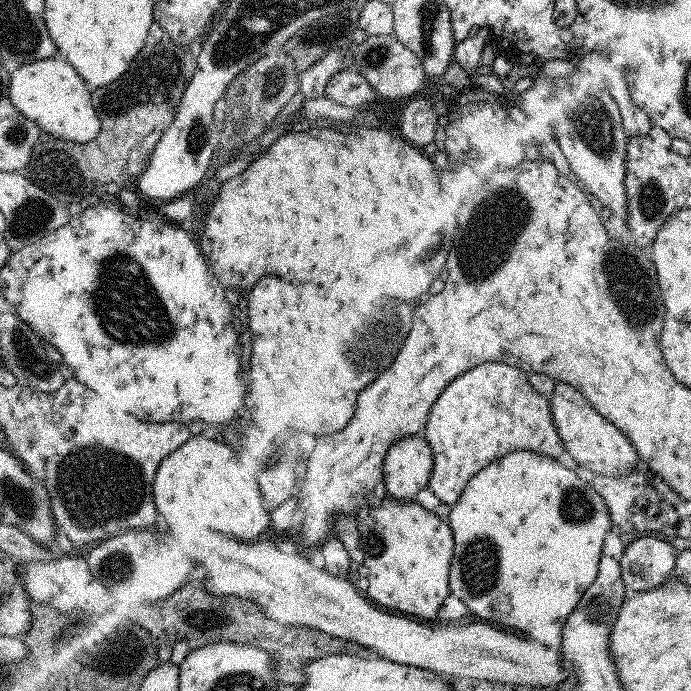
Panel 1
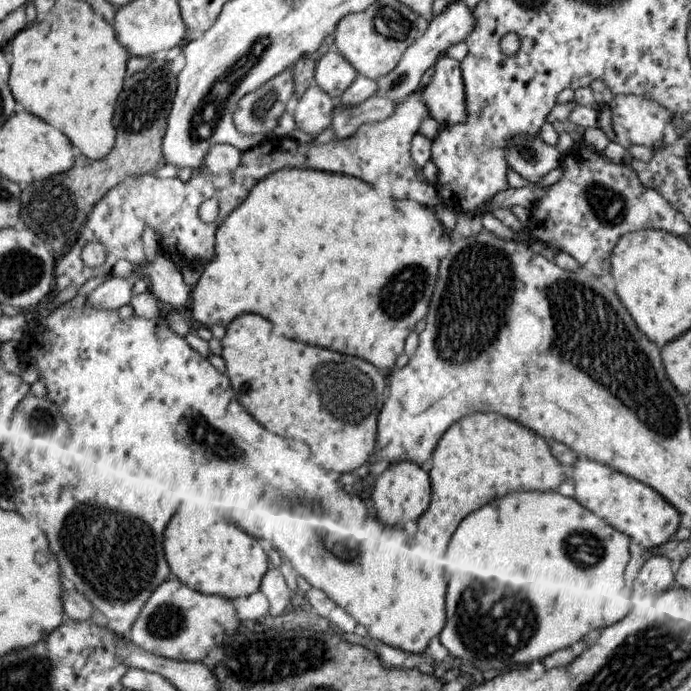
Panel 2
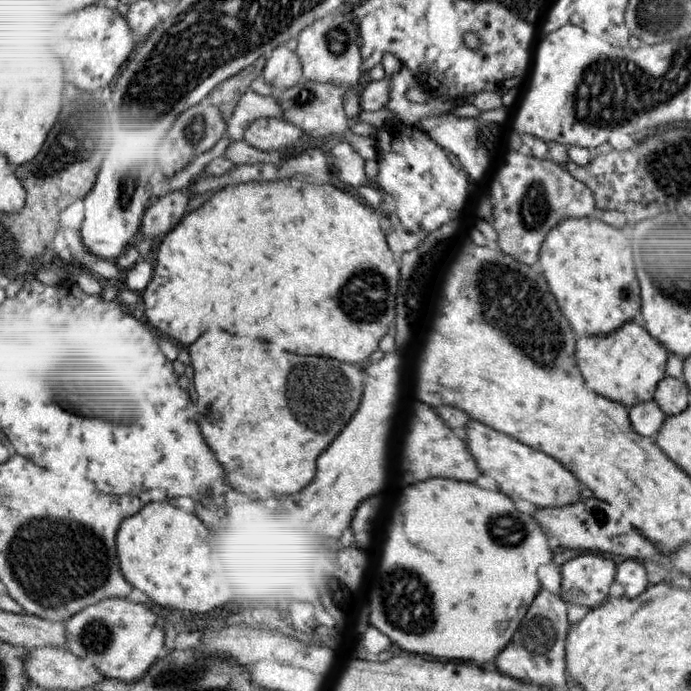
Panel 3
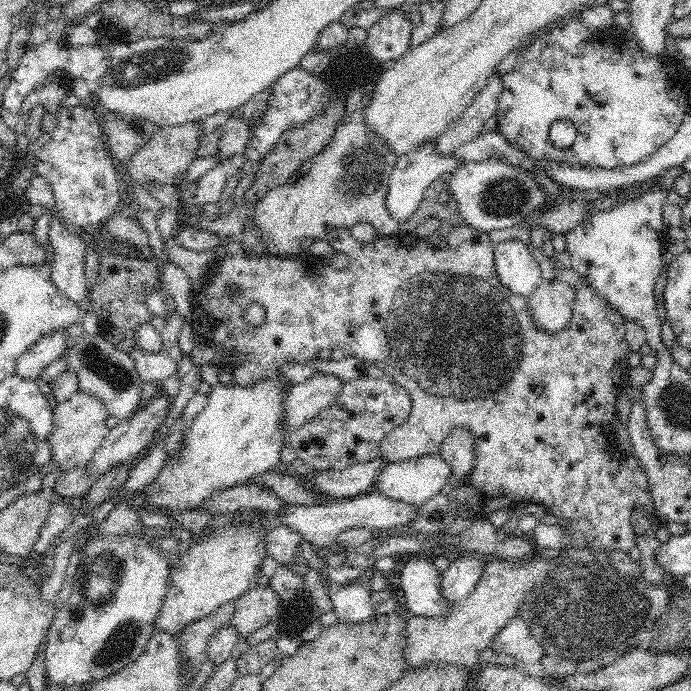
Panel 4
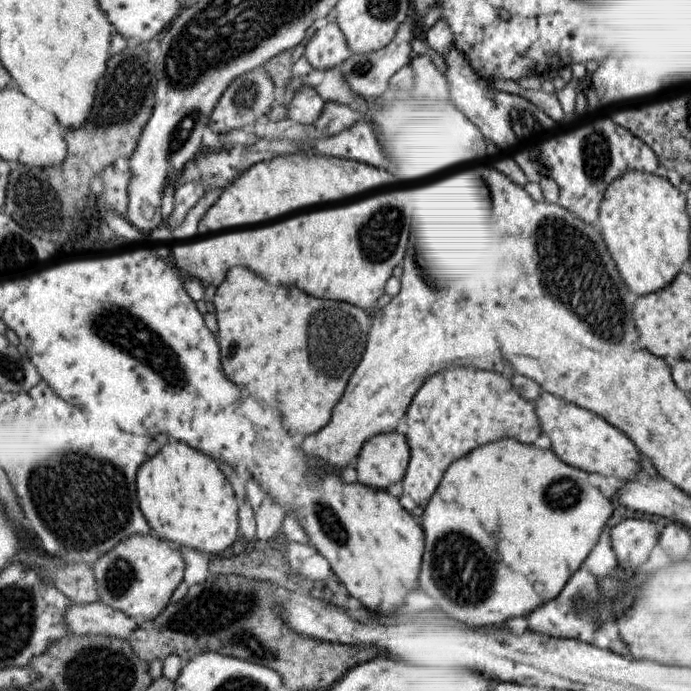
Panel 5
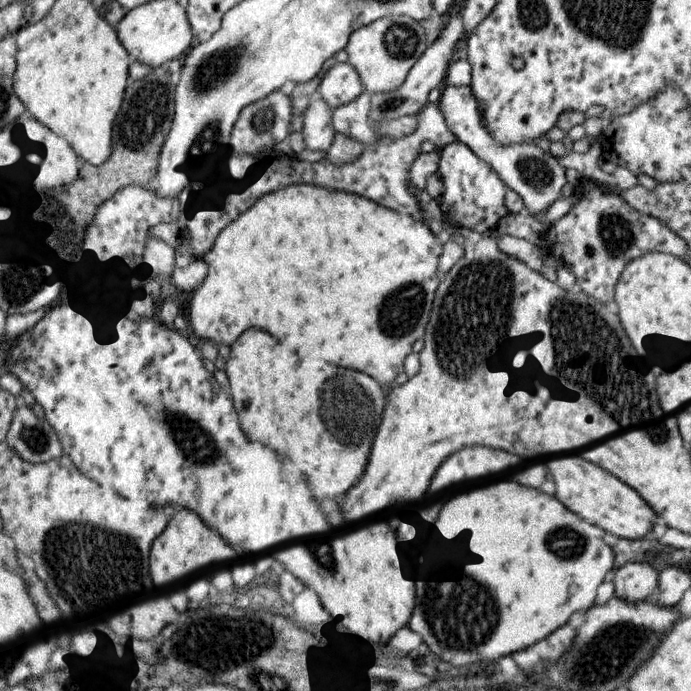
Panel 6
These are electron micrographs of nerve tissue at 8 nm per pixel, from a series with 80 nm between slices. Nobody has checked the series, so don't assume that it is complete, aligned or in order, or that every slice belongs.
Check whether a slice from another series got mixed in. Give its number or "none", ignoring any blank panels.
4

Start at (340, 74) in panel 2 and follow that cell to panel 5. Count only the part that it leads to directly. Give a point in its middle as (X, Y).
(328, 48)

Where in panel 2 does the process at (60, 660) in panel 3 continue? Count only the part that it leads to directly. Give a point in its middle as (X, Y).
(139, 680)

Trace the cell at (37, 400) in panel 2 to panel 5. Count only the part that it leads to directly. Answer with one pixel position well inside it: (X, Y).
(3, 365)

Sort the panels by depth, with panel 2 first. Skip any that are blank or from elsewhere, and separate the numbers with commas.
2, 6, 5, 3, 1

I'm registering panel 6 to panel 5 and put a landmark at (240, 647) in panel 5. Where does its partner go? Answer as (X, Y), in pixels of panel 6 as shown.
(235, 683)

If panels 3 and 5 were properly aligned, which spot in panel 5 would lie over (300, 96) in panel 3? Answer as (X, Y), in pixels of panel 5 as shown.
(347, 70)

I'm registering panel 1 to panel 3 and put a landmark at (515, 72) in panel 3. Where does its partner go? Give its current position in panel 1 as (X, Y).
(595, 47)

